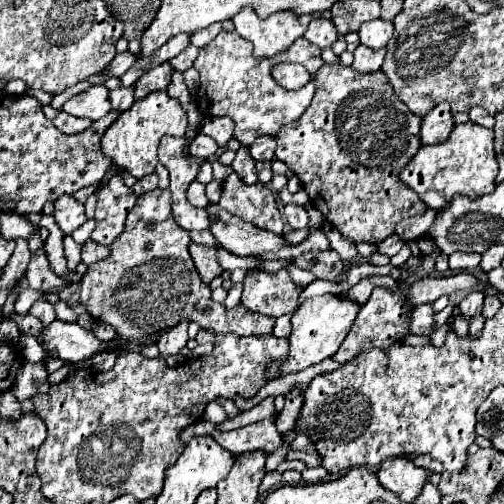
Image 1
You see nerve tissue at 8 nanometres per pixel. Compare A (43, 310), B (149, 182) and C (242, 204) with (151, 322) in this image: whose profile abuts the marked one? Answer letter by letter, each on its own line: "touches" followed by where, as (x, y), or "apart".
A: apart
B: touches (147, 191)
C: apart

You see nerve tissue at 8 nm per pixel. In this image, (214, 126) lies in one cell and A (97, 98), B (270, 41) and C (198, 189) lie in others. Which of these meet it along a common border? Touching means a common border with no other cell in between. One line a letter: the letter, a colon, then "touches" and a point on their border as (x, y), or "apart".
A: apart
B: apart
C: apart

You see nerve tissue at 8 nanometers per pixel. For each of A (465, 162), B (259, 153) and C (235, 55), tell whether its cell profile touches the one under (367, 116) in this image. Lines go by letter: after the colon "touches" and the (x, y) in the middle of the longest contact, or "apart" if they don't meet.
A: touches (410, 186)
B: touches (275, 146)
C: touches (303, 112)

